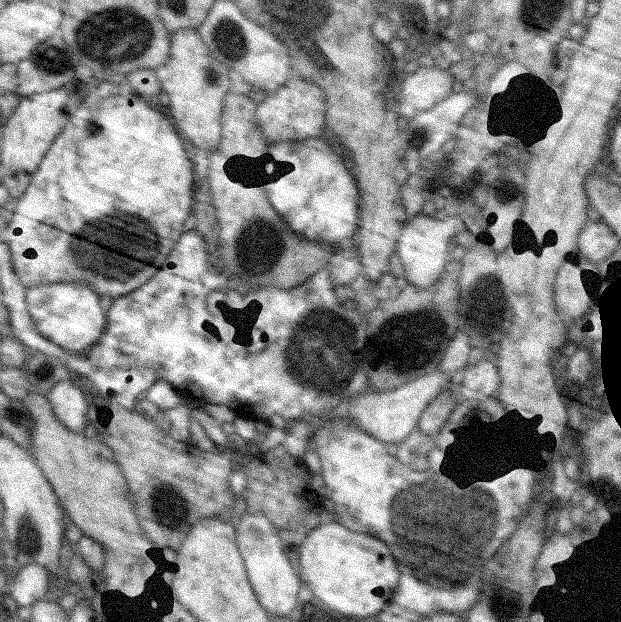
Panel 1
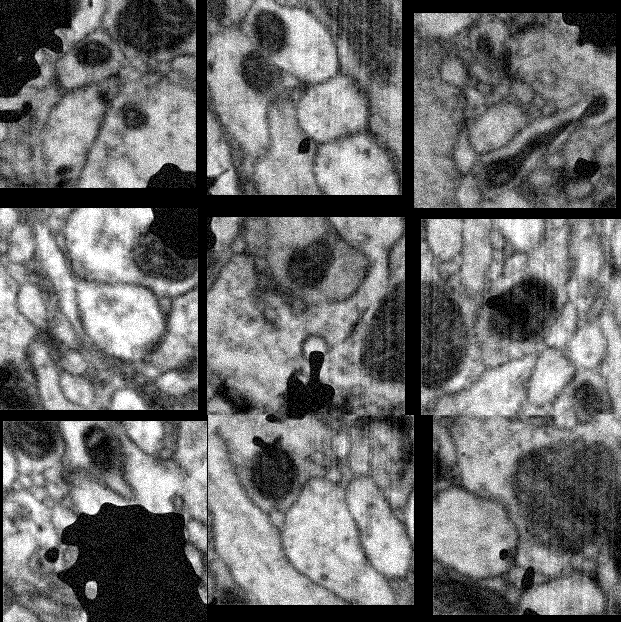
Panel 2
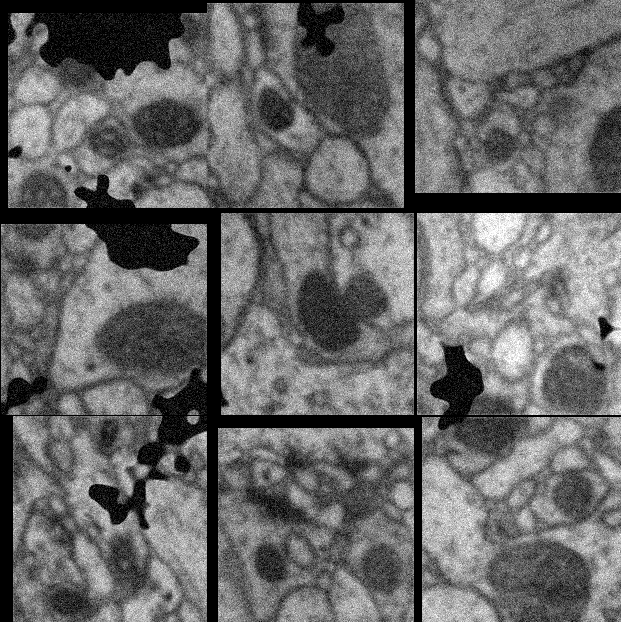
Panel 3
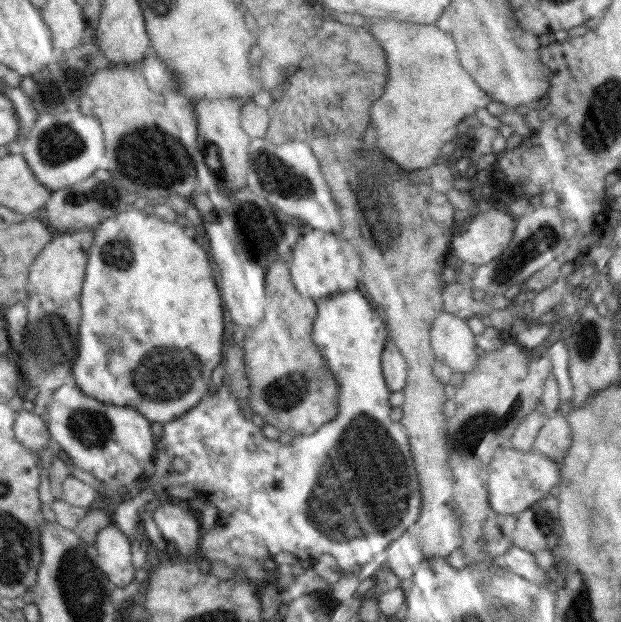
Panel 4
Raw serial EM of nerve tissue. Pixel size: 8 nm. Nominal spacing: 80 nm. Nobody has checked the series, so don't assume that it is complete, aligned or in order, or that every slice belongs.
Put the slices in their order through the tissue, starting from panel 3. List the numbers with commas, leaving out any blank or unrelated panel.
3, 1, 2, 4

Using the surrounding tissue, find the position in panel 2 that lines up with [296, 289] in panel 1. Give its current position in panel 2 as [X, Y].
[352, 296]

